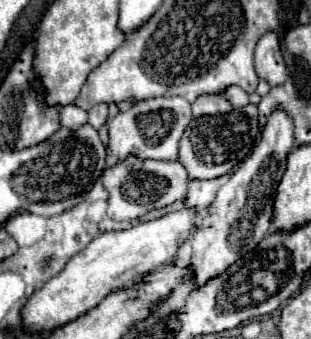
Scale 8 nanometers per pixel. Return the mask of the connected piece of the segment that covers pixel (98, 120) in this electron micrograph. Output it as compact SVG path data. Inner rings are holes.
M97 104L89 110L89 124L93 128L101 128L107 122L107 106L105 104Z

